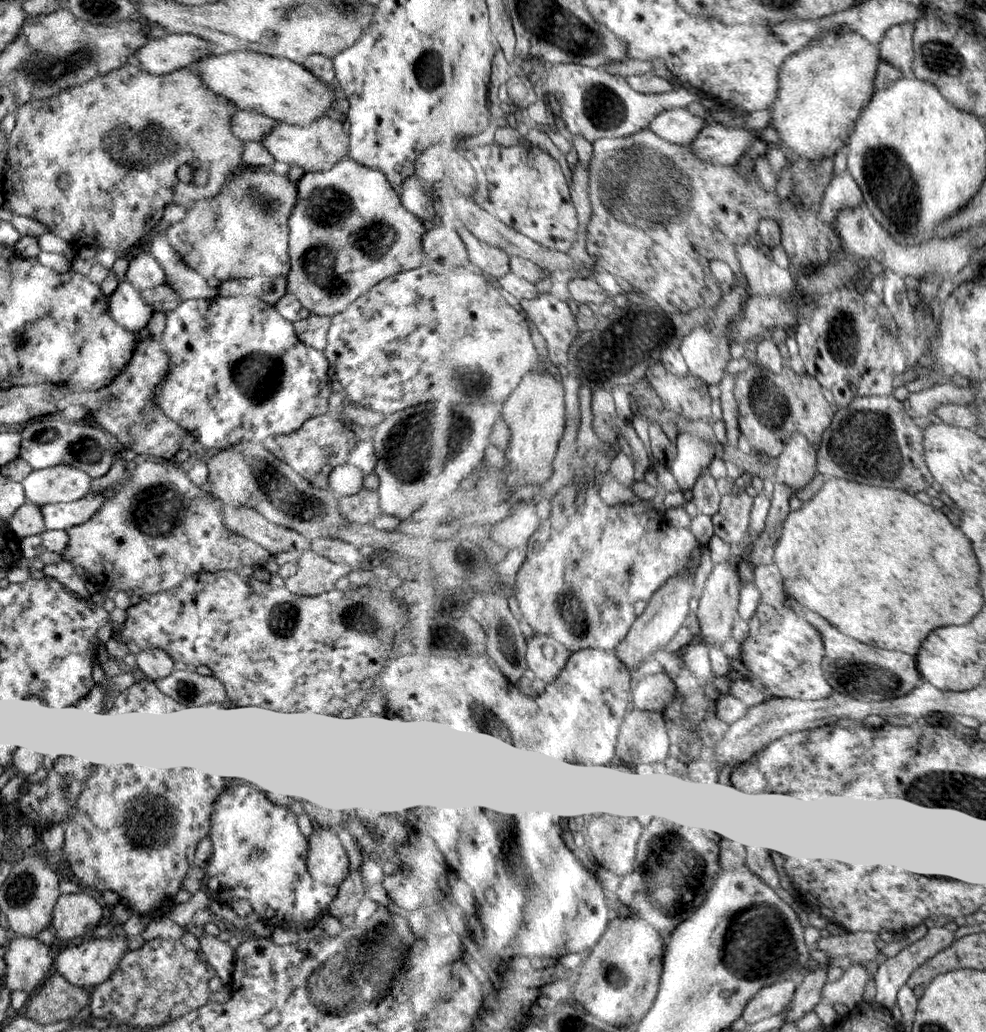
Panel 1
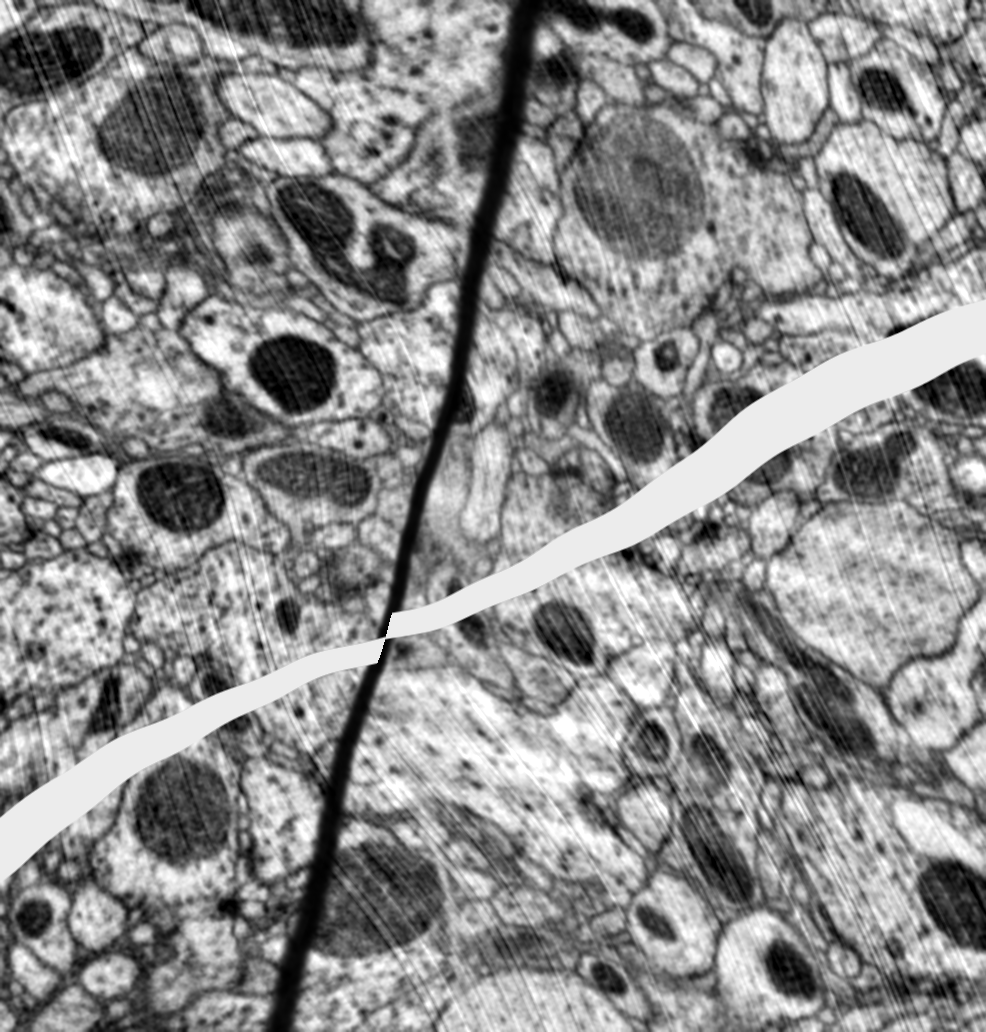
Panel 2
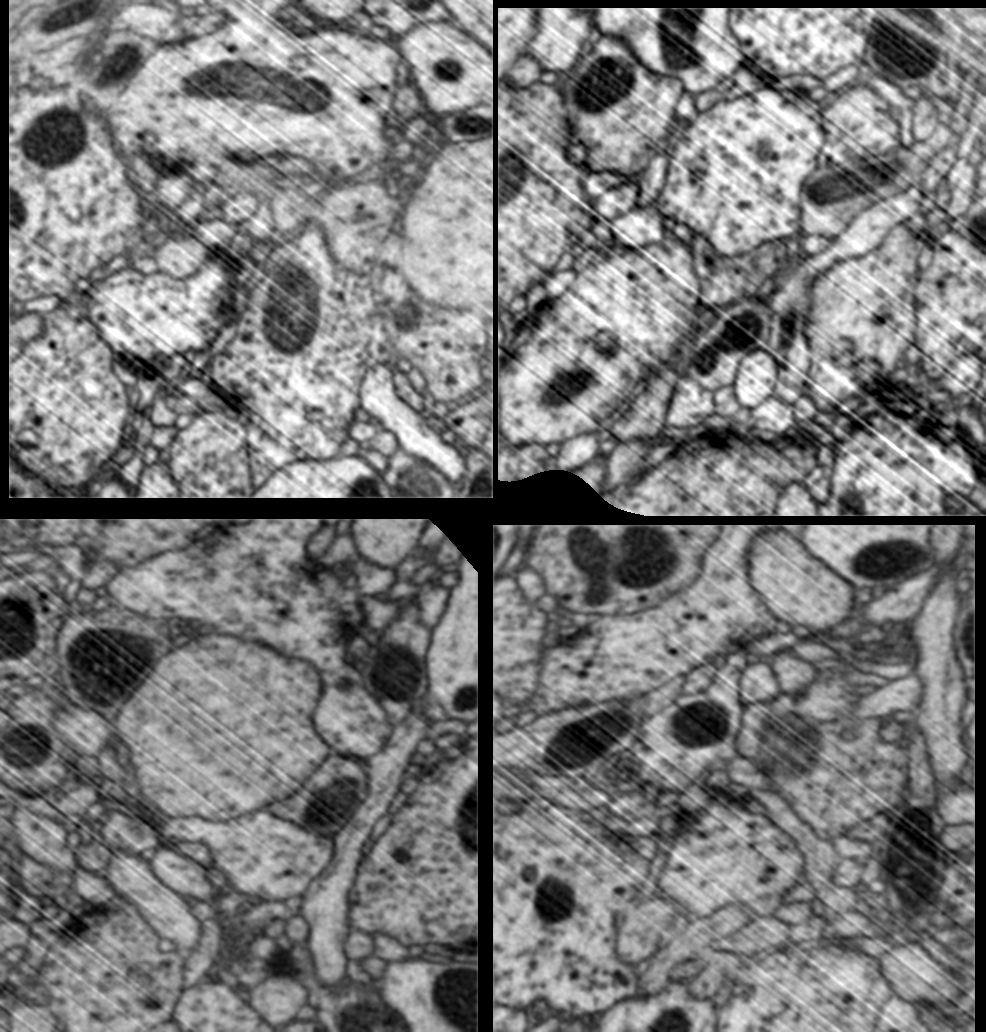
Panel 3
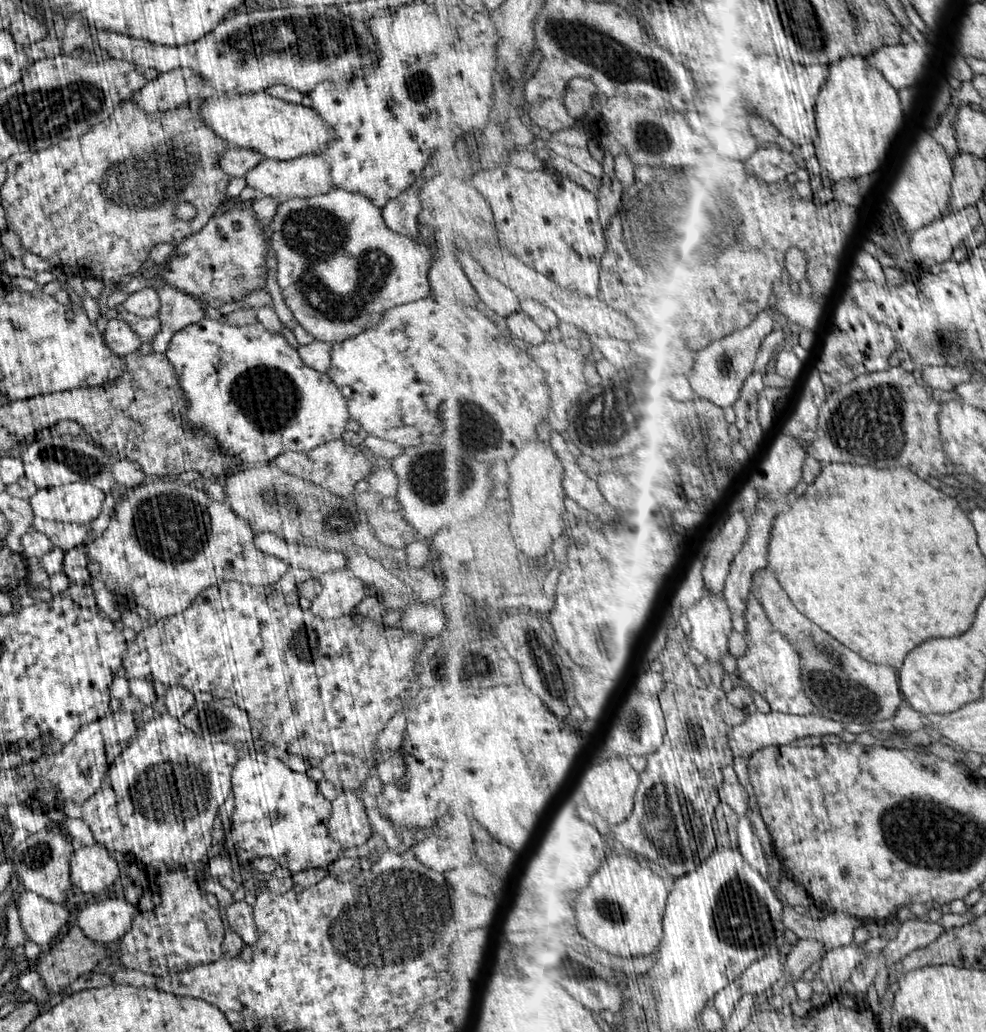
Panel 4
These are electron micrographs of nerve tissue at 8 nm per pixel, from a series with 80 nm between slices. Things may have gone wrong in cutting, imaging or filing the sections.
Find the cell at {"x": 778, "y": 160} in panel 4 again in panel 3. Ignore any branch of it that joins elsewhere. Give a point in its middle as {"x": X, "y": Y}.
{"x": 796, "y": 674}

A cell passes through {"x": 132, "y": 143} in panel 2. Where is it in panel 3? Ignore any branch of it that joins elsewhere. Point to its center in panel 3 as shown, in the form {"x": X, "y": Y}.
{"x": 505, "y": 206}

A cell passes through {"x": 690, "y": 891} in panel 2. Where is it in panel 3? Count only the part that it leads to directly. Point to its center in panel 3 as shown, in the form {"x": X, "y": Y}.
{"x": 454, "y": 69}

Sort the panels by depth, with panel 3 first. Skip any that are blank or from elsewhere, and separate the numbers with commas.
3, 1, 4, 2

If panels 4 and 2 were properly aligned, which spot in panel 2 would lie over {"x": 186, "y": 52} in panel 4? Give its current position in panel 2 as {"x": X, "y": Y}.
{"x": 174, "y": 9}

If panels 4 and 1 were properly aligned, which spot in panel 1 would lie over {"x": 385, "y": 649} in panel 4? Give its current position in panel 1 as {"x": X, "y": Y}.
{"x": 360, "y": 627}

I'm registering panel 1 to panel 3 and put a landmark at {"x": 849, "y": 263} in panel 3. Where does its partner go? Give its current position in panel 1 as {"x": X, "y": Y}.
{"x": 194, "y": 510}

